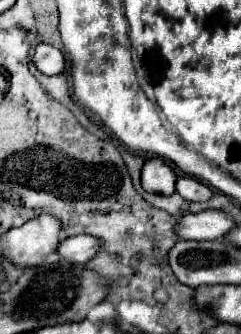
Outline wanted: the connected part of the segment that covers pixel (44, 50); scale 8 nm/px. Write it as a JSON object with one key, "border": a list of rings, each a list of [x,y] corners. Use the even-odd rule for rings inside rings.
{"border":[[[38,44],[32,60],[34,60],[36,68],[46,76],[56,76],[56,74],[62,74],[66,70],[64,54],[50,44]]]}

